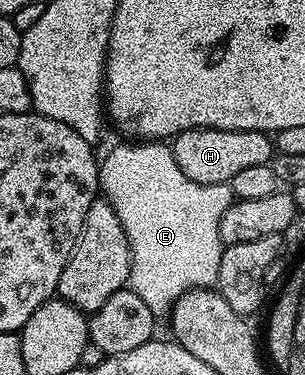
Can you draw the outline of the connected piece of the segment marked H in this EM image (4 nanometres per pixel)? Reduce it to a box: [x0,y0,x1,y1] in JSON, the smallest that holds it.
[172,128,275,184]

